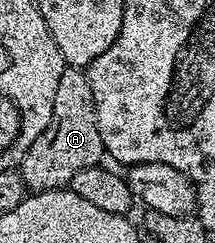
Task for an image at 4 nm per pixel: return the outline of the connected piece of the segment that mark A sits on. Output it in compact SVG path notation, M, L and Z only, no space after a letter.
M65 68L58 76L58 92L54 92L54 108L48 127L30 144L26 156L18 167L25 187L29 191L62 190L74 180L74 172L81 168L98 166L104 151L102 136L98 132L94 92L90 92L87 73L80 68Z

